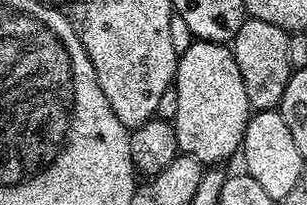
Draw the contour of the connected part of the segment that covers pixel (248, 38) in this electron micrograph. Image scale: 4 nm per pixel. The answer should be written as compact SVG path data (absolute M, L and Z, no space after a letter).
M247 17L240 24L240 32L236 32L232 49L236 68L240 68L240 80L244 80L244 92L248 92L248 100L255 111L272 110L282 105L284 88L288 88L291 68L288 64L288 40L290 34L276 28L276 24L268 24L268 20L256 20Z

